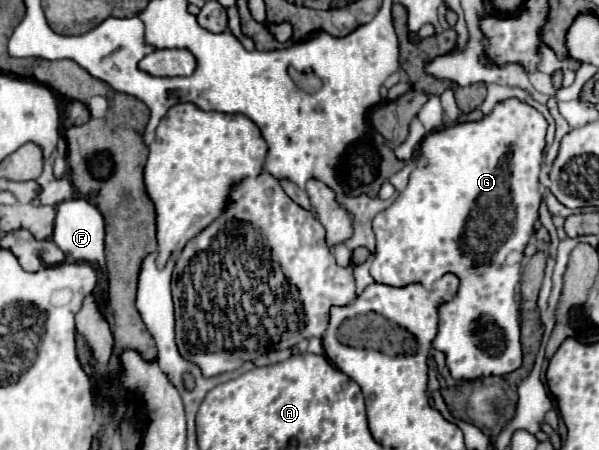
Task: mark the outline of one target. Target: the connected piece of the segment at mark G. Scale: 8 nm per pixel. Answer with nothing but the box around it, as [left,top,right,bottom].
[371,100,547,380]

